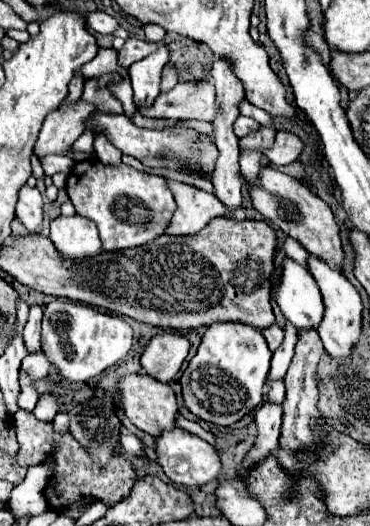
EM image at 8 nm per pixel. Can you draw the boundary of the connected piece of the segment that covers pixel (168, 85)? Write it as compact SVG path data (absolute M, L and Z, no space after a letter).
M168 63L168 65L164 67L164 73L162 73L162 85L160 85L160 89L162 89L162 91L170 91L178 81L180 81L178 67L176 67L174 63Z

